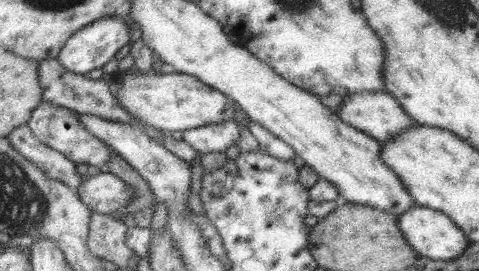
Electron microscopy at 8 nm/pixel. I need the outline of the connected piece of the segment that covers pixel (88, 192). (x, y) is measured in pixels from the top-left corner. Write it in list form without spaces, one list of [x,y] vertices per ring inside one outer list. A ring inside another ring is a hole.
[[[91,171],[76,193],[89,211],[108,214],[123,207],[134,195],[133,188],[108,171]]]

